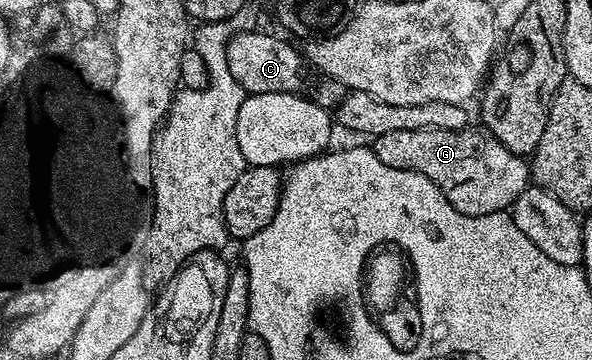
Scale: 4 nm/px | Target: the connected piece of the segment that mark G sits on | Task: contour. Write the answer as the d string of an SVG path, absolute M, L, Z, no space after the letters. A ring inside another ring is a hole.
M483 128L463 130L407 130L375 135L370 148L392 168L422 172L446 196L448 203L466 216L486 216L507 211L530 184L530 166L510 152Z

